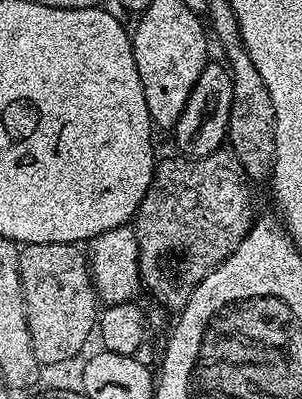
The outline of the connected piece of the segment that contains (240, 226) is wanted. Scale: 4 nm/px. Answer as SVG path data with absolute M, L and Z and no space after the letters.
M221 147L210 154L202 157L192 157L185 155L177 155L178 157L170 157L155 166L152 183L149 185L148 191L145 193L144 199L134 216L132 228L137 235L138 245L138 271L139 278L142 280L143 286L150 289L151 295L164 307L172 310L172 313L181 312L187 305L188 299L191 298L192 291L202 282L208 274L215 269L220 263L234 253L236 247L240 245L251 229L254 222L252 215L252 199L250 197L250 180L243 169L243 165L236 158L236 153L229 147Z

